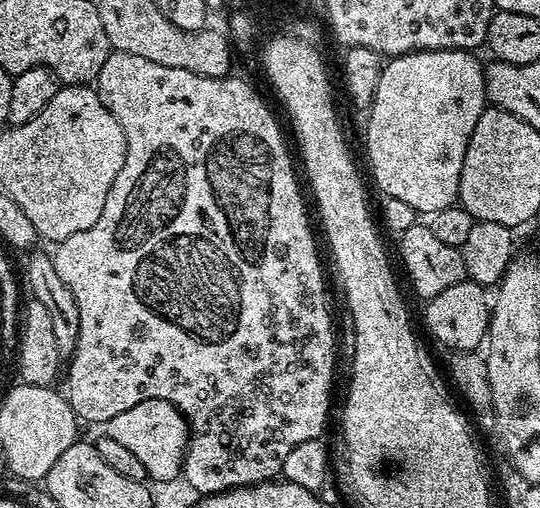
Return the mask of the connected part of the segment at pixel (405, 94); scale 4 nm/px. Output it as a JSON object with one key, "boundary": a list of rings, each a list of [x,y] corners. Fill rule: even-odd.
{"boundary":[[[453,48],[409,52],[383,63],[374,101],[368,106],[370,117],[366,120],[366,156],[383,197],[400,198],[400,202],[408,202],[418,214],[444,210],[458,200],[468,138],[476,130],[480,114],[488,107],[484,64],[474,56],[477,55],[473,51]]]}

